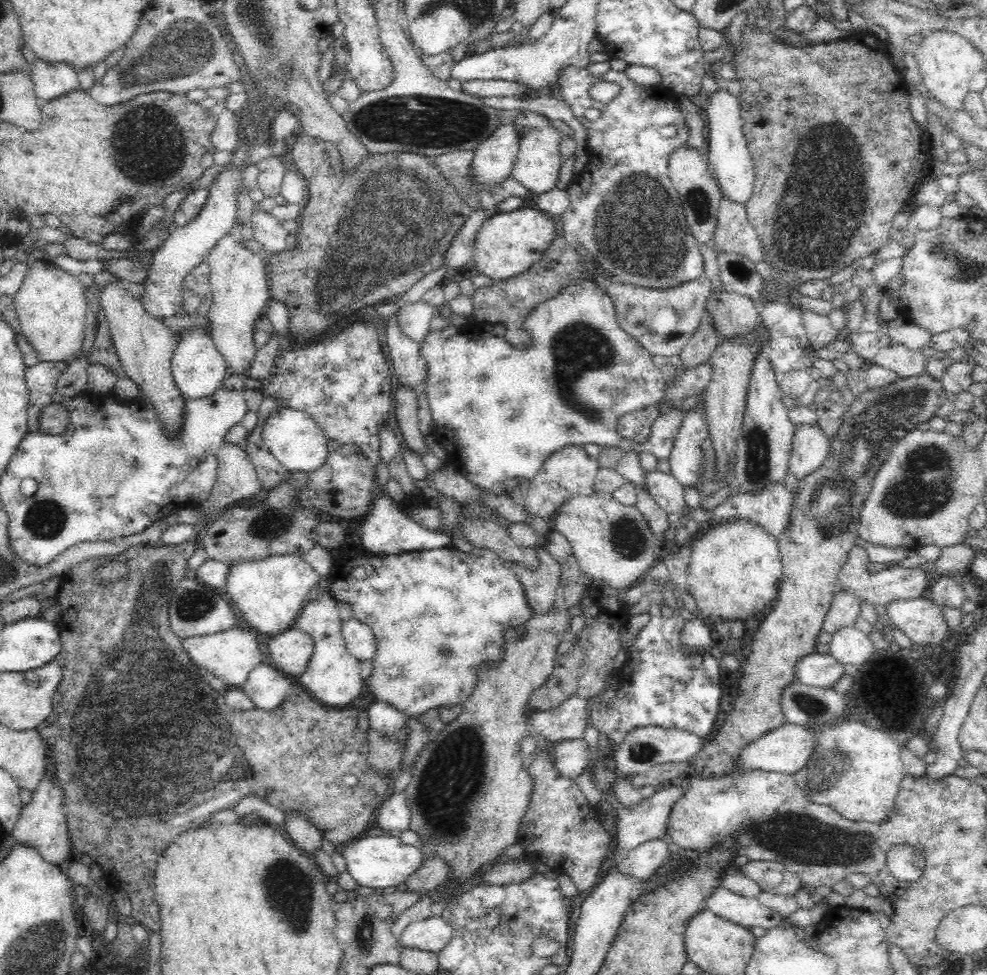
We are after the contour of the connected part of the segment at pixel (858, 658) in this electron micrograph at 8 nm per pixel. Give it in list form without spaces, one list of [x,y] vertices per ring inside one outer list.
[[[854,626],[841,627],[832,634],[829,644],[829,654],[838,662],[844,664],[862,664],[870,659],[874,645],[867,634]]]

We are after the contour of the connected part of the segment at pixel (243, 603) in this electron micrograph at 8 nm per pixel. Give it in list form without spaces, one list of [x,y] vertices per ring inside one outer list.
[[[276,554],[263,560],[253,559],[232,564],[222,588],[236,602],[242,618],[250,627],[272,637],[294,627],[296,618],[306,603],[306,594],[320,580],[314,568],[298,554]]]

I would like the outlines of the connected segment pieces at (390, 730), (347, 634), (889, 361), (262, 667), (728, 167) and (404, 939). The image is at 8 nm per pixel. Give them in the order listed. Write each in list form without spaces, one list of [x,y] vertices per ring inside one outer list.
[[[372,700],[368,706],[369,726],[394,739],[394,732],[406,727],[407,715],[393,704]]]
[[[352,618],[342,621],[341,634],[347,651],[359,661],[370,660],[375,652],[376,641],[371,629]]]
[[[891,339],[876,352],[874,363],[897,372],[899,376],[916,376],[925,373],[926,360],[922,351],[910,349]]]
[[[260,663],[248,674],[244,685],[240,687],[262,710],[274,710],[290,695],[291,681],[272,664]]]
[[[720,89],[715,93],[708,94],[702,107],[708,114],[708,141],[704,148],[706,160],[712,170],[712,175],[717,179],[723,196],[726,199],[745,204],[752,194],[754,184],[753,161],[748,149],[744,130],[742,129],[742,110],[737,96],[728,90]]]
[[[430,916],[409,924],[399,941],[403,946],[439,953],[453,934],[454,929],[441,916]]]

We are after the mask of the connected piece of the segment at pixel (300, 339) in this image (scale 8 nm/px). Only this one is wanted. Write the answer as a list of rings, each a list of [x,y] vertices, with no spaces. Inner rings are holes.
[[[298,131],[297,137],[294,145],[288,147],[283,152],[289,166],[304,178],[306,191],[309,194],[307,202],[303,204],[302,221],[298,223],[296,244],[293,249],[284,250],[277,255],[273,255],[271,258],[264,258],[264,261],[272,298],[284,302],[286,307],[288,307],[288,314],[290,315],[289,338],[297,342],[297,344],[305,345],[312,340],[320,338],[320,336],[324,336],[324,334],[328,335],[332,332],[332,330],[327,330],[327,328],[334,328],[334,332],[336,332],[336,324],[344,316],[347,316],[346,322],[349,323],[363,320],[363,311],[367,309],[363,309],[364,306],[372,305],[377,310],[381,305],[395,301],[397,297],[392,299],[393,296],[401,296],[403,292],[412,288],[413,284],[422,280],[426,274],[432,272],[432,270],[436,270],[436,268],[440,268],[445,263],[445,254],[450,243],[454,240],[458,231],[462,229],[462,226],[464,226],[474,208],[470,207],[466,199],[456,190],[456,187],[452,186],[446,180],[446,177],[439,170],[439,166],[433,162],[434,158],[432,157],[410,152],[406,153],[404,151],[369,153],[356,168],[348,170],[343,165],[340,151],[334,148],[334,146],[330,146],[328,142],[310,137]],[[325,151],[330,153],[330,158],[323,156]]]

